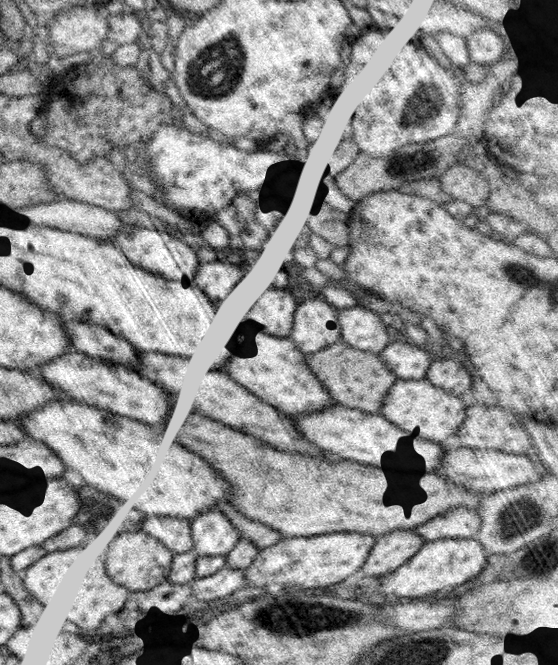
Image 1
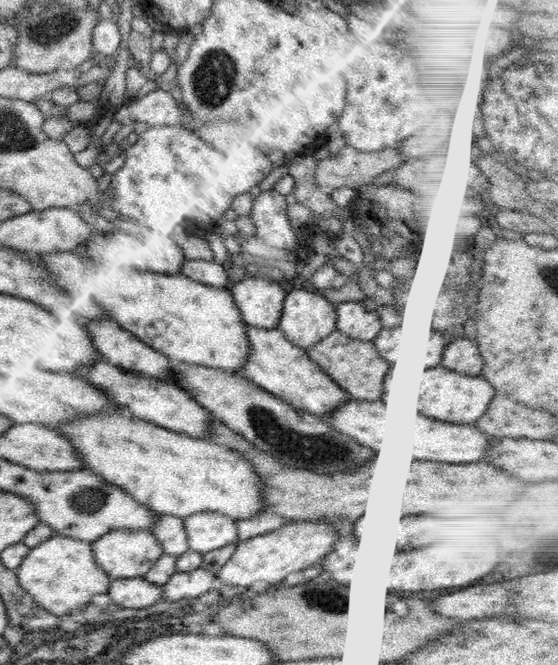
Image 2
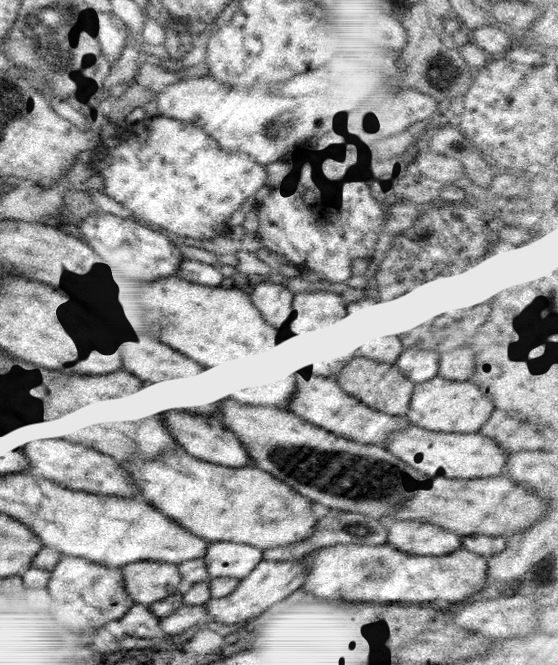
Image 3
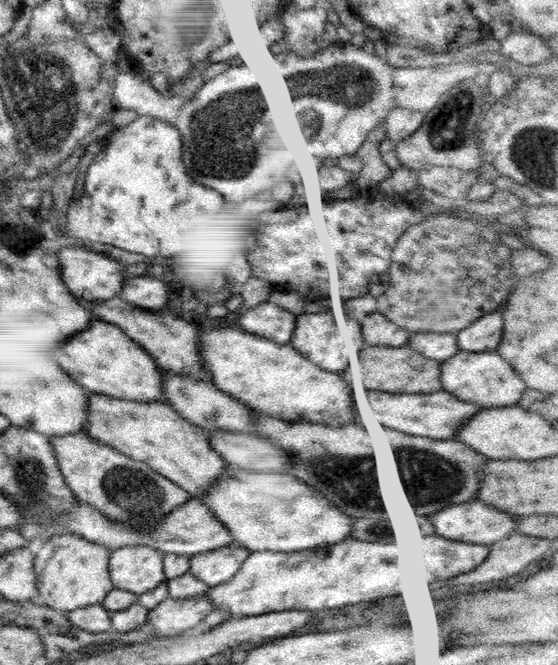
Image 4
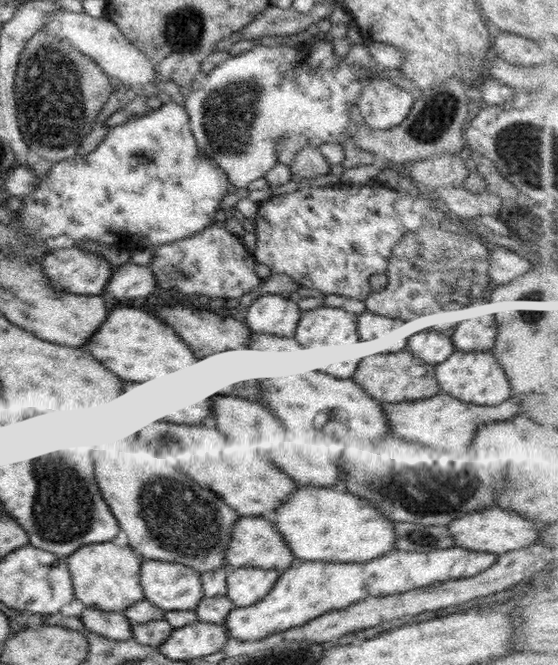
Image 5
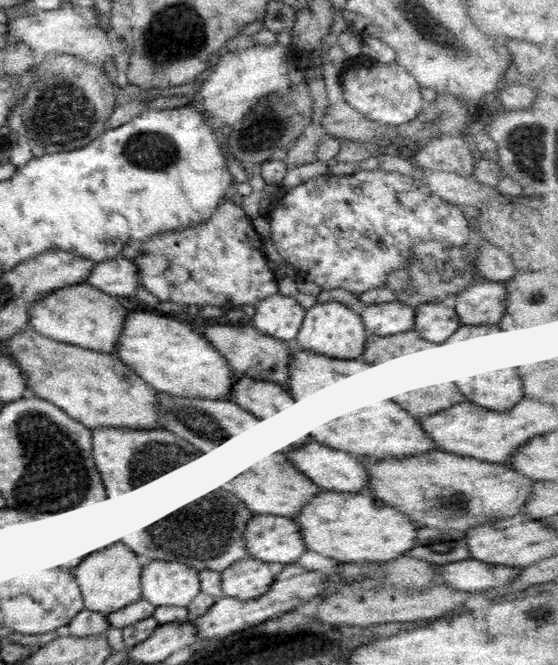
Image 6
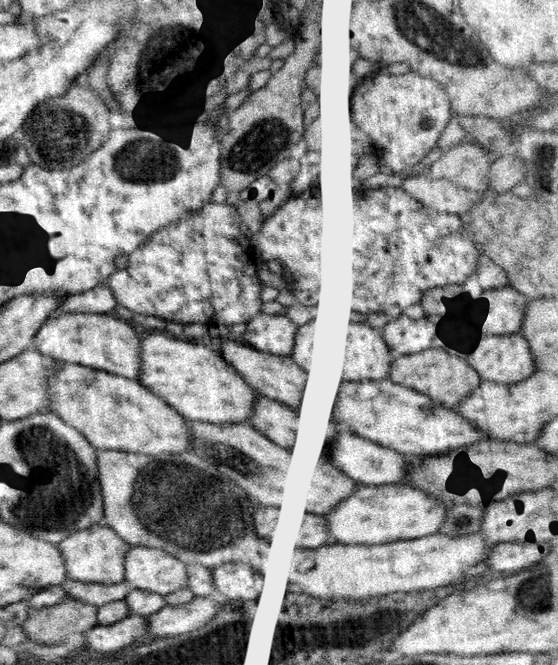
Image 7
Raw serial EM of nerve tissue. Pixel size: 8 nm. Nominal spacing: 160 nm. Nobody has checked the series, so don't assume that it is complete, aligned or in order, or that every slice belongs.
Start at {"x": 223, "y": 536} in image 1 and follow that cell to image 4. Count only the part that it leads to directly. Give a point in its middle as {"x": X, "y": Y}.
{"x": 217, "y": 566}

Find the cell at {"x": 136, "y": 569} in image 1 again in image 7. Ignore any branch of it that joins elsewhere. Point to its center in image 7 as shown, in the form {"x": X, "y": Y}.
{"x": 152, "y": 570}

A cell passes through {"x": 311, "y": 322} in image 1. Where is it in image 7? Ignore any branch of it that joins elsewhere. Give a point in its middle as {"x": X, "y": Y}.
{"x": 353, "y": 352}

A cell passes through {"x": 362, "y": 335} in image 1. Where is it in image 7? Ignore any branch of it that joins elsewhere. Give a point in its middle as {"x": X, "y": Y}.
{"x": 404, "y": 337}

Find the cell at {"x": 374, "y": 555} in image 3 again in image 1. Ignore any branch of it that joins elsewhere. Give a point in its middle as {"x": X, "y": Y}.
{"x": 443, "y": 563}

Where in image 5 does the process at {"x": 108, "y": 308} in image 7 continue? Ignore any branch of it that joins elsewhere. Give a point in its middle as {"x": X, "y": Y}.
{"x": 129, "y": 281}

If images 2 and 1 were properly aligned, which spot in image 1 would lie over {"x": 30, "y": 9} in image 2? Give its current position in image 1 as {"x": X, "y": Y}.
{"x": 34, "y": 1}

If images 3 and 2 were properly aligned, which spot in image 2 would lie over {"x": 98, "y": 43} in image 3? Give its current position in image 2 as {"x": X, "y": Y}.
{"x": 87, "y": 57}

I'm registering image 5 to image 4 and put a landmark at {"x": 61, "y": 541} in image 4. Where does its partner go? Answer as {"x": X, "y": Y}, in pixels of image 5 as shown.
{"x": 86, "y": 549}

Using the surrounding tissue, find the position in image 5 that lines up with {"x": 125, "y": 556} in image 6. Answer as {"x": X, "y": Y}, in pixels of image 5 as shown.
{"x": 129, "y": 555}

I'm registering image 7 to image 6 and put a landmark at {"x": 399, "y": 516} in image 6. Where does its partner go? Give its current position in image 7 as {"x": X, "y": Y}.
{"x": 403, "y": 504}

